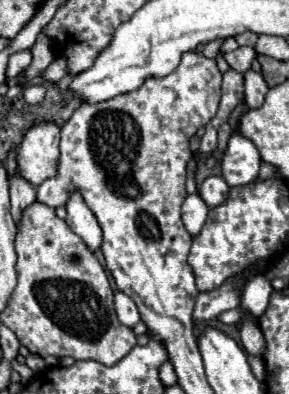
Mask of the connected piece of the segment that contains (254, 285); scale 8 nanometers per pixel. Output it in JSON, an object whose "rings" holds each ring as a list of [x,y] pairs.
{"rings":[[[256,274],[248,280],[244,292],[242,292],[242,300],[240,300],[240,306],[236,310],[230,310],[226,314],[220,316],[222,322],[226,324],[232,324],[232,322],[238,322],[242,318],[244,312],[252,314],[254,318],[258,318],[266,306],[268,306],[268,298],[270,298],[270,292],[272,292],[272,286],[270,282],[262,276],[262,274]]]}

